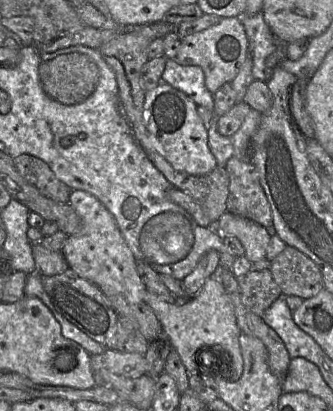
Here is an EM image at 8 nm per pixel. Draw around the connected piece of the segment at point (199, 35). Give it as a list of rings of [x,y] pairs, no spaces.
[[[223,17],[220,22],[182,39],[175,57],[182,66],[199,66],[205,76],[206,88],[214,94],[236,77],[248,54],[248,37],[241,17]]]

